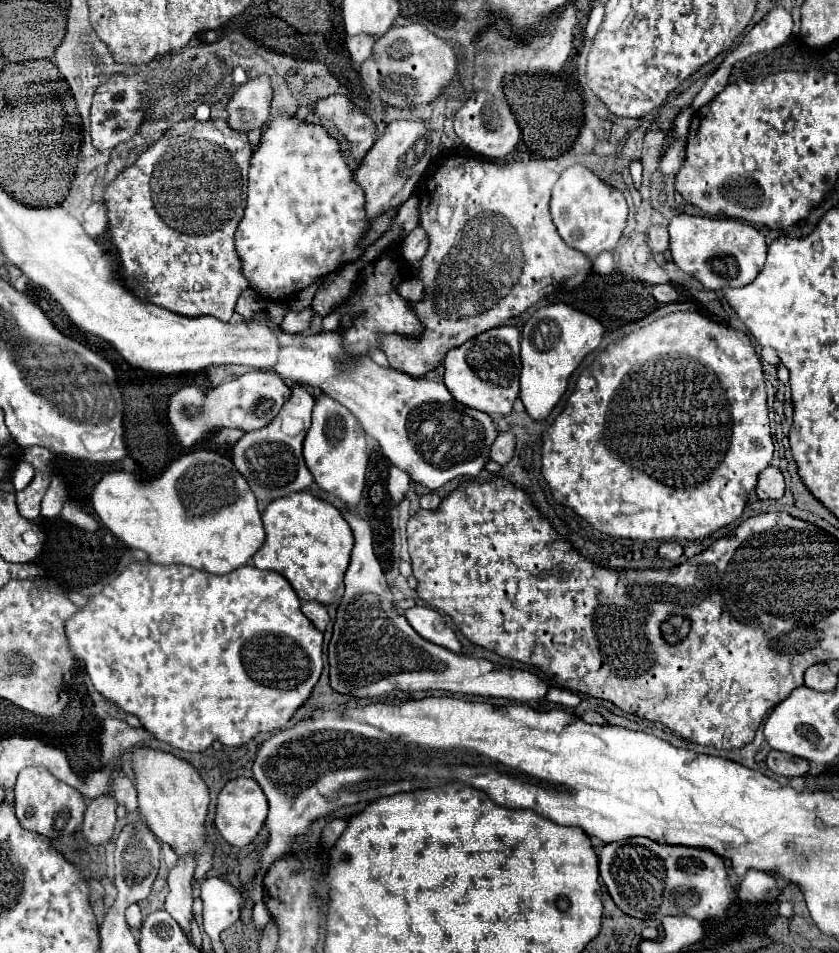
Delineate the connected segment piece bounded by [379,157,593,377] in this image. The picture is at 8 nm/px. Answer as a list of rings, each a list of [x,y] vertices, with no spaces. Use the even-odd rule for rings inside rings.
[[[449,157],[439,165],[425,181],[425,189],[419,197],[419,223],[429,237],[429,247],[425,257],[413,263],[413,275],[423,281],[425,299],[417,303],[409,301],[411,311],[415,311],[425,329],[419,339],[391,333],[379,335],[379,345],[391,367],[399,367],[401,373],[411,377],[423,377],[445,359],[449,349],[463,345],[487,329],[503,325],[507,319],[535,305],[545,297],[549,285],[554,285],[555,290],[567,290],[586,280],[593,271],[593,261],[563,243],[549,217],[551,187],[557,179],[559,173],[549,169],[543,159],[499,165],[475,157]]]

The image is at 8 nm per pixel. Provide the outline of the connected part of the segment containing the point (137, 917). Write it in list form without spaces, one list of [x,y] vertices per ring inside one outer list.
[[[137,903],[129,905],[127,911],[125,911],[125,915],[127,915],[127,923],[129,923],[131,927],[137,927],[137,929],[141,927],[141,909],[139,909]]]

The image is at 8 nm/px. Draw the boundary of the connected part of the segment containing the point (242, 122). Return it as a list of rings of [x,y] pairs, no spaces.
[[[259,75],[255,79],[249,79],[245,85],[241,85],[229,105],[229,125],[237,131],[249,133],[257,127],[261,127],[261,123],[267,119],[269,115],[269,107],[273,101],[273,83],[269,75]]]

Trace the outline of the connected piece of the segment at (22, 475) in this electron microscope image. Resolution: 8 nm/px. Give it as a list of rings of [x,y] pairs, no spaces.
[[[19,463],[19,467],[17,467],[17,471],[15,471],[15,477],[13,477],[13,485],[15,485],[15,491],[19,493],[19,491],[23,491],[29,483],[31,483],[31,479],[33,479],[33,467],[29,465],[29,463]]]

